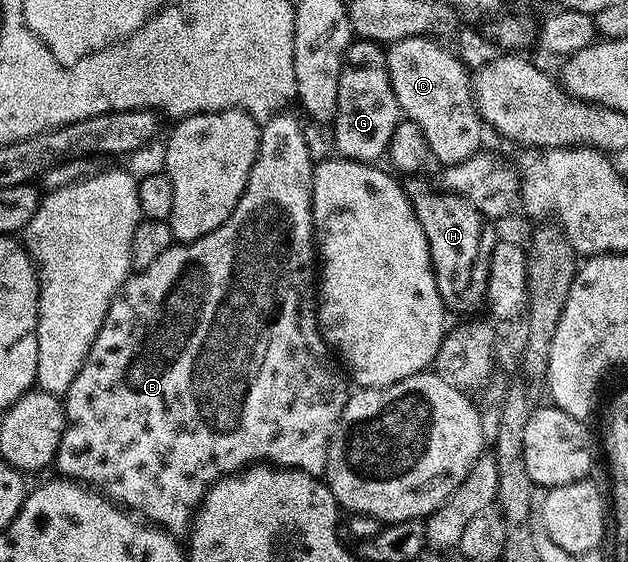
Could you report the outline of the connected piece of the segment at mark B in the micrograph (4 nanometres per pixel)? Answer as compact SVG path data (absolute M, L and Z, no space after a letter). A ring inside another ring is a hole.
M277 115L262 125L257 158L233 214L229 214L229 218L225 218L225 222L217 226L217 230L205 234L205 238L172 243L171 248L165 250L165 254L161 254L157 262L153 262L153 266L124 279L119 292L111 300L89 354L77 370L77 378L73 378L65 393L67 426L63 429L63 437L55 455L54 471L59 471L56 473L60 477L94 488L113 504L136 513L144 512L139 514L172 534L188 531L199 505L203 503L204 494L216 480L242 472L248 466L262 462L268 466L290 468L322 477L327 471L327 447L331 441L331 431L335 429L336 422L341 418L341 410L347 404L348 381L319 330L317 248L313 243L311 226L311 191L315 164L311 160L311 148L303 137L303 128L299 125L298 118L287 115ZM249 404L251 422L235 422Z

